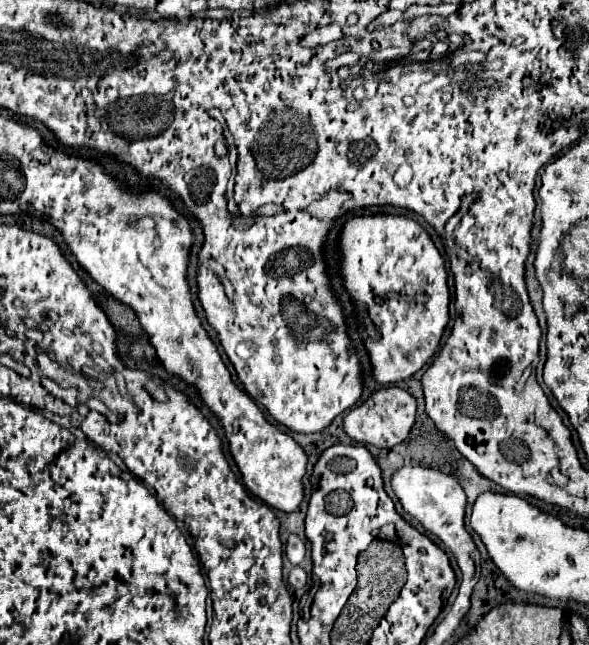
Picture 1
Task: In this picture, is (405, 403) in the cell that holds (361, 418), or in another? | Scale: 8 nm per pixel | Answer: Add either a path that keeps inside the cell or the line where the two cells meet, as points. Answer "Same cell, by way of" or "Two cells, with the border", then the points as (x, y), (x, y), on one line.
Same cell, by way of (380, 408)

